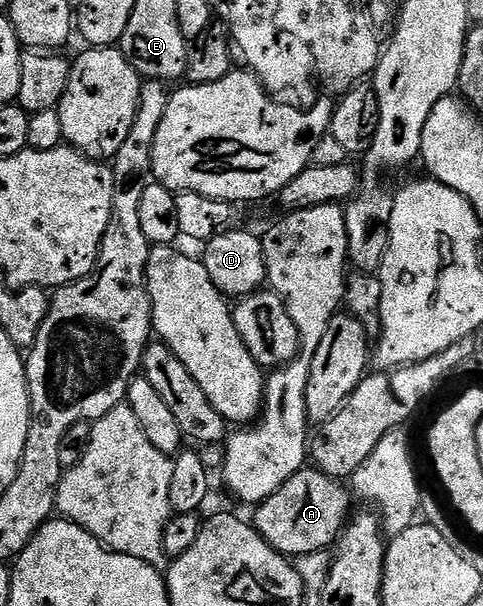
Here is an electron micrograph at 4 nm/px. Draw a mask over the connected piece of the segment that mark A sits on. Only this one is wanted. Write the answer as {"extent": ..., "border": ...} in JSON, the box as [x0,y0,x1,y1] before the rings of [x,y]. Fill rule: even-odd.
{"extent":[253,469,353,557],"border":[[[304,469],[293,473],[293,477],[273,493],[273,497],[254,508],[253,526],[279,555],[298,557],[326,552],[343,534],[349,522],[353,511],[351,499],[352,492],[340,480],[330,479],[318,469]]]}

